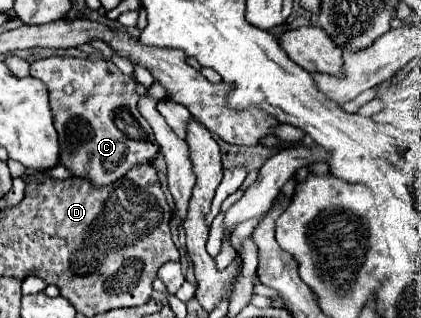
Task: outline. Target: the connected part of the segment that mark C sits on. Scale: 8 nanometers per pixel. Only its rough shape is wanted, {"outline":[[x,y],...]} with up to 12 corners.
{"outline":[[46,57],[60,163],[94,185],[152,161],[136,83],[112,61]]}

